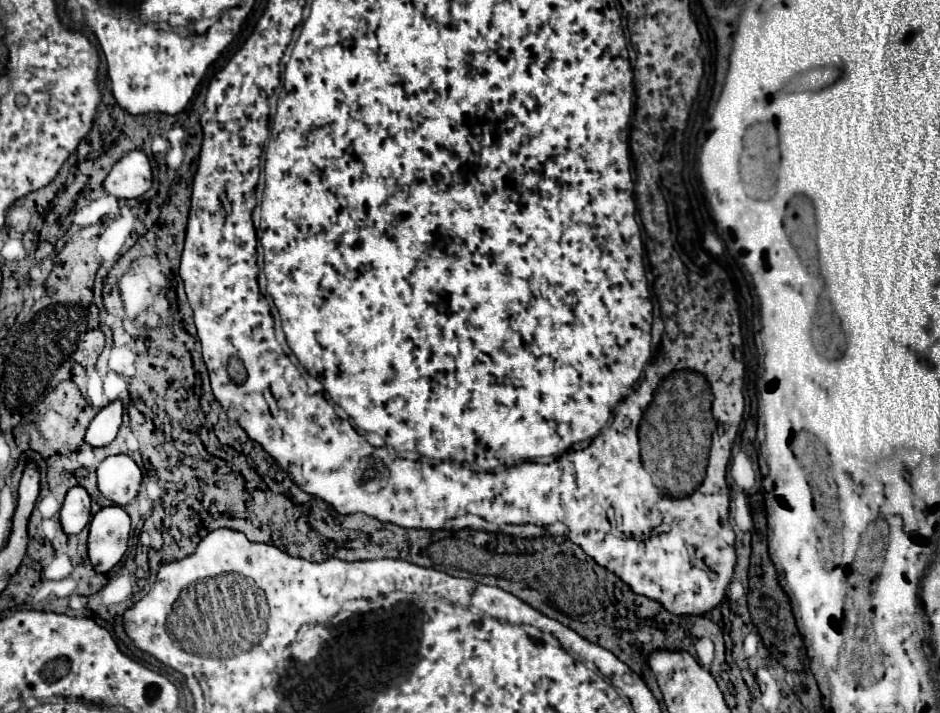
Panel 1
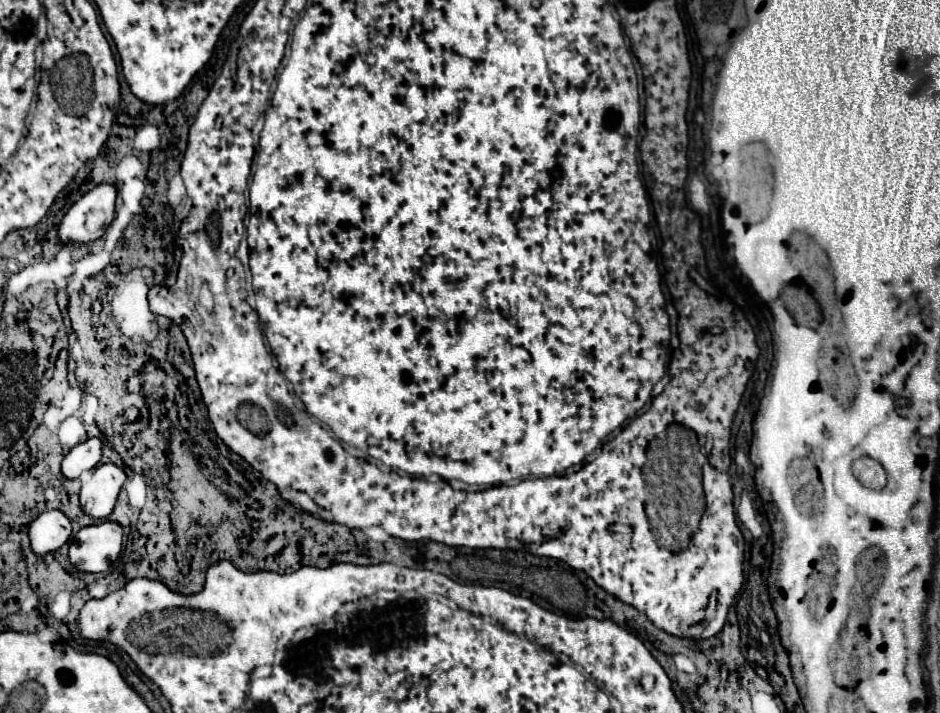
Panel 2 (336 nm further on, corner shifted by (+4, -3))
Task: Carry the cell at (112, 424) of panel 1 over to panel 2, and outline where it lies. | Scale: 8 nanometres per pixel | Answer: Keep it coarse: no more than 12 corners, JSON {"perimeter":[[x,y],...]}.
{"perimeter":[[101,442],[75,446],[61,464],[67,480],[93,470],[101,460]]}

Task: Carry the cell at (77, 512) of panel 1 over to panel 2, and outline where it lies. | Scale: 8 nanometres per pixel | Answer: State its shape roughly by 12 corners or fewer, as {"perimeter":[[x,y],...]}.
{"perimeter":[[59,510],[39,514],[29,526],[37,556],[59,550],[71,520]]}

